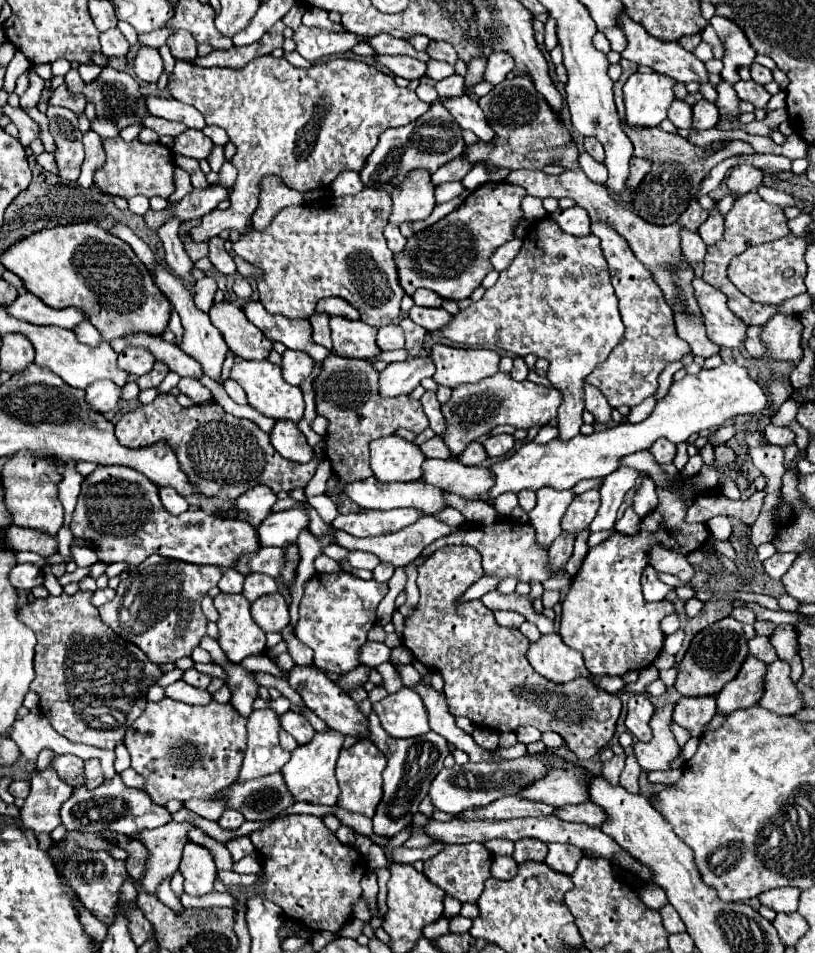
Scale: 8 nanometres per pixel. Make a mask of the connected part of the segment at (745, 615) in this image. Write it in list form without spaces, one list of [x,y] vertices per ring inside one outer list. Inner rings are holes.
[[[735,608],[733,612],[731,612],[731,616],[735,618],[735,620],[739,620],[741,624],[755,624],[755,612],[751,610],[751,608]]]

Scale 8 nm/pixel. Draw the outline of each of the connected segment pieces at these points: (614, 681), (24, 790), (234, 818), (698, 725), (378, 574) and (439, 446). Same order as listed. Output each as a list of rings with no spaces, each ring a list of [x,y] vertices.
[[[593,676],[593,682],[595,682],[599,688],[603,688],[603,690],[607,690],[607,692],[611,692],[611,694],[617,694],[617,692],[625,686],[625,680],[619,678],[619,676],[611,676],[611,678],[595,678],[595,676]]]
[[[15,780],[11,786],[9,786],[9,792],[11,796],[15,798],[27,798],[29,796],[29,784],[25,780]]]
[[[225,810],[225,812],[221,814],[221,818],[219,818],[219,822],[217,822],[217,824],[219,824],[223,830],[237,830],[243,822],[245,822],[245,818],[243,818],[243,814],[241,814],[241,812]]]
[[[703,696],[703,698],[681,698],[675,704],[673,722],[685,728],[693,738],[701,736],[711,722],[711,718],[717,714],[715,696]]]
[[[381,562],[373,570],[373,578],[380,583],[387,583],[394,573],[395,567],[392,564]]]
[[[435,436],[435,438],[427,440],[427,442],[423,442],[421,450],[423,450],[423,454],[427,458],[449,458],[449,448],[441,440],[441,436]]]

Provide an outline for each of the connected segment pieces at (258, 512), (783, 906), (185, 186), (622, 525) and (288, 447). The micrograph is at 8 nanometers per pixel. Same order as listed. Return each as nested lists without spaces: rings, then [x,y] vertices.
[[[257,486],[247,490],[243,496],[239,496],[235,500],[235,506],[237,506],[237,512],[243,516],[243,520],[255,526],[265,520],[265,516],[271,512],[271,506],[275,502],[277,502],[277,496],[269,488]]]
[[[775,888],[759,896],[759,902],[773,908],[775,912],[795,912],[799,902],[799,888]]]
[[[175,168],[175,192],[171,194],[171,198],[169,198],[169,202],[179,202],[193,186],[191,186],[191,182],[189,182],[189,174],[187,172],[183,172],[183,168]]]
[[[627,508],[623,518],[617,520],[615,530],[625,534],[625,536],[635,536],[635,534],[639,534],[639,526],[641,526],[641,518],[635,514],[633,508]]]
[[[277,420],[273,430],[271,430],[271,442],[275,450],[291,460],[291,462],[307,462],[313,456],[313,448],[307,444],[303,432],[297,428],[295,422],[291,420]]]

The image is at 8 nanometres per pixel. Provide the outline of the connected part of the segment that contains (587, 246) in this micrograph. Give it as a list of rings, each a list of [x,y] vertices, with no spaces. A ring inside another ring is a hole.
[[[549,216],[539,220],[529,236],[523,240],[523,246],[515,260],[501,272],[497,284],[485,292],[485,296],[479,302],[473,302],[467,310],[461,310],[457,316],[453,316],[451,324],[447,328],[441,328],[439,332],[433,332],[433,336],[445,336],[453,342],[467,344],[467,346],[497,346],[501,350],[507,350],[515,356],[527,356],[535,354],[537,358],[549,360],[547,380],[557,388],[563,396],[563,402],[559,406],[559,438],[569,440],[579,434],[579,428],[583,424],[583,380],[589,372],[593,372],[615,348],[615,344],[623,338],[623,322],[617,308],[617,296],[613,292],[607,262],[599,248],[599,238],[593,234],[587,236],[571,236],[565,234]]]

